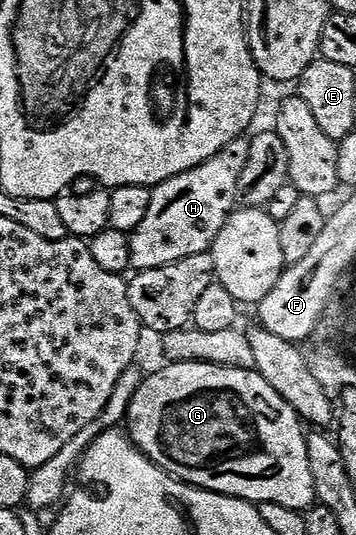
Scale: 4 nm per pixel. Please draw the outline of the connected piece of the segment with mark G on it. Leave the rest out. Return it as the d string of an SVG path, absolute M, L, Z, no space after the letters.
M207 362L163 364L156 374L148 373L137 388L127 409L125 430L148 460L191 486L230 498L244 498L252 504L281 504L281 508L300 512L316 505L304 423L256 369L242 370Z

